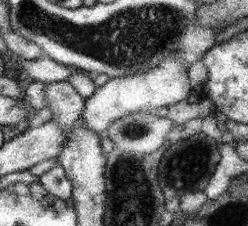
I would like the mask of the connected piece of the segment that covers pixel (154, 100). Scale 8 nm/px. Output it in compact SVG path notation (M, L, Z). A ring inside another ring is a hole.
M178 51L168 53L154 69L136 75L109 78L102 86L96 87L88 99L84 99L84 109L80 111L80 122L93 133L100 134L116 118L137 111L154 111L185 100L190 93L186 70L178 59Z

